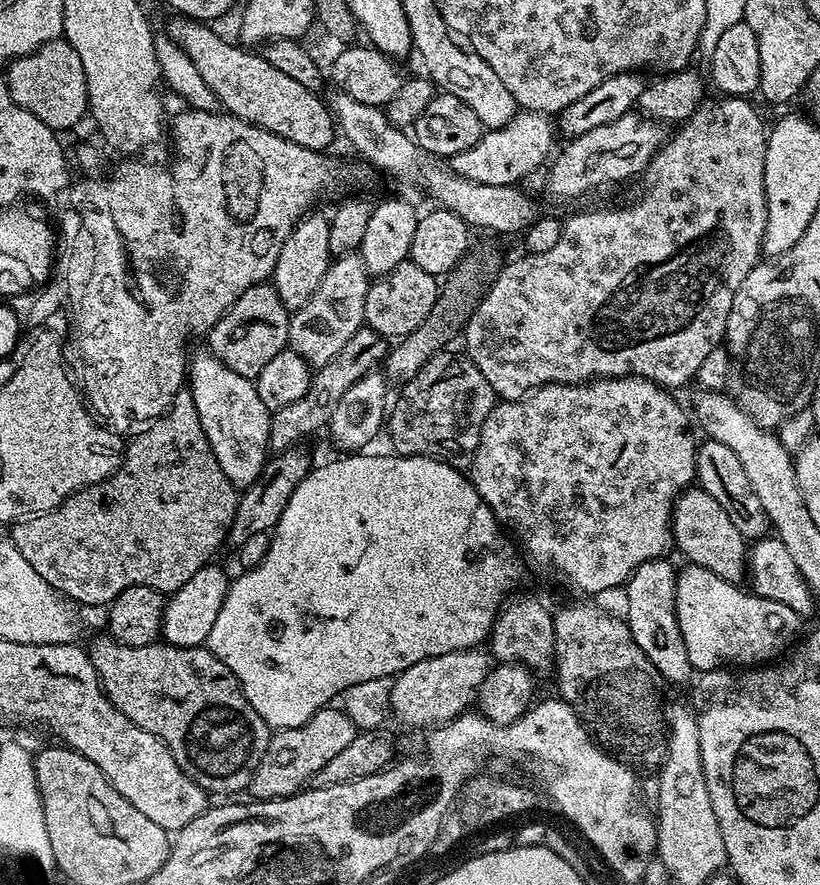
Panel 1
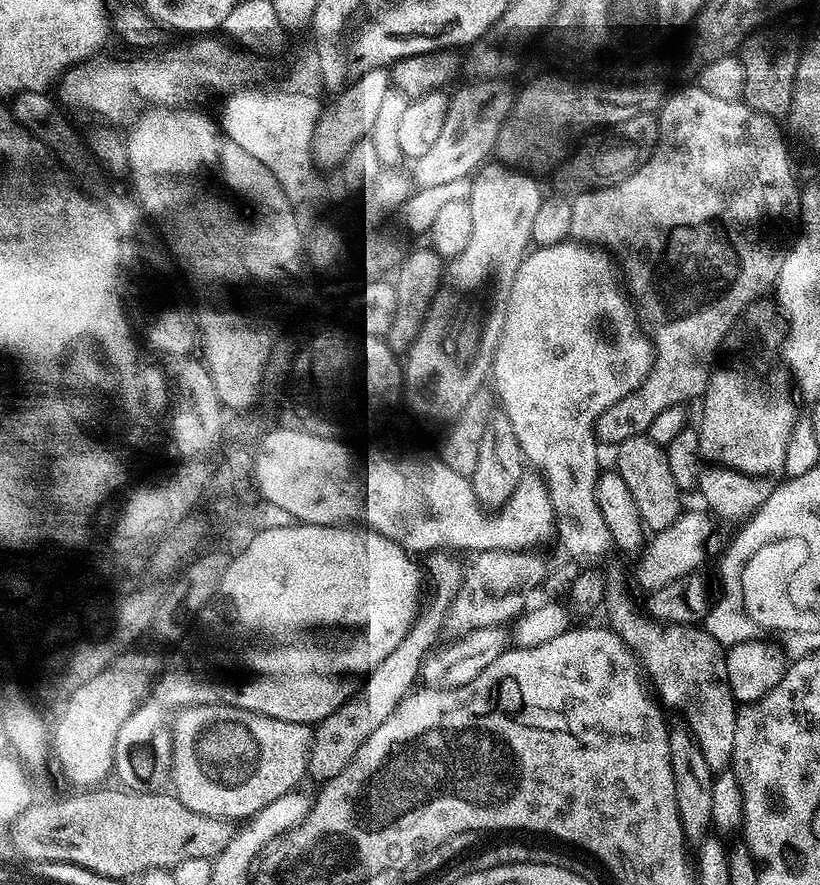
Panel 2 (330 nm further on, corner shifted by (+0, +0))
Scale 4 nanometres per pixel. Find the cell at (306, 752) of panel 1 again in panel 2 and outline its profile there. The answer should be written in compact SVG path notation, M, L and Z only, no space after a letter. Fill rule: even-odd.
M441 550L427 553L423 557L428 567L428 597L423 597L418 611L412 619L410 630L394 651L387 658L382 658L374 671L369 672L366 679L352 693L347 702L338 706L334 714L315 725L312 734L312 749L308 755L309 777L314 776L318 782L335 779L343 768L354 758L354 754L394 714L396 707L413 691L414 685L420 680L420 667L429 652L437 647L440 632L445 631L448 622L448 611L452 603L458 598L458 590L464 581L465 565L455 560L457 557L451 551ZM453 556L453 557L452 557ZM365 683L365 684L364 684ZM413 683L413 684L412 684Z

